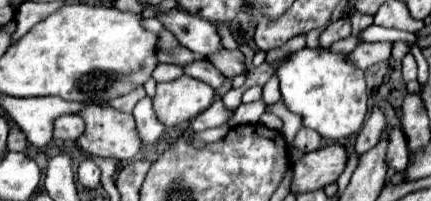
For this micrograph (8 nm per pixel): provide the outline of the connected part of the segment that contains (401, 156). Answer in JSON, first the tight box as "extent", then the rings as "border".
{"extent":[386,128,408,170],"border":[[[392,128],[388,132],[388,150],[386,150],[386,164],[388,168],[402,170],[408,164],[408,152],[406,152],[406,140],[402,136],[400,128]]]}

